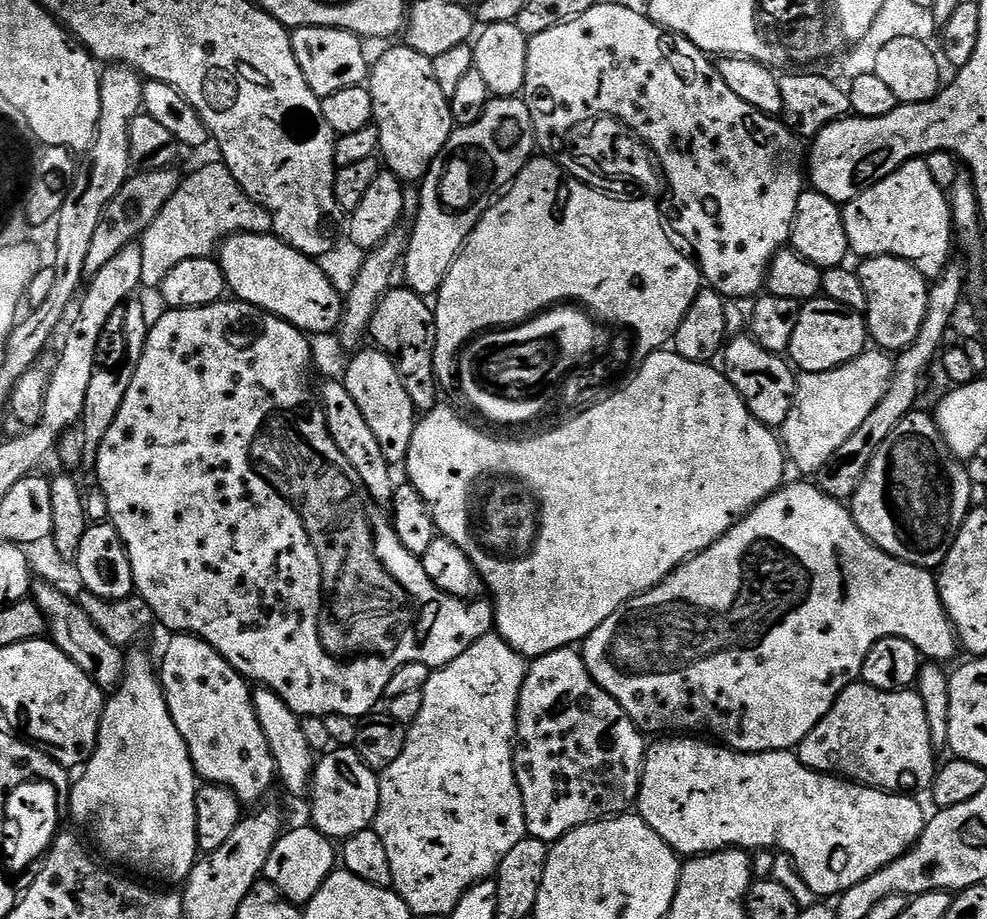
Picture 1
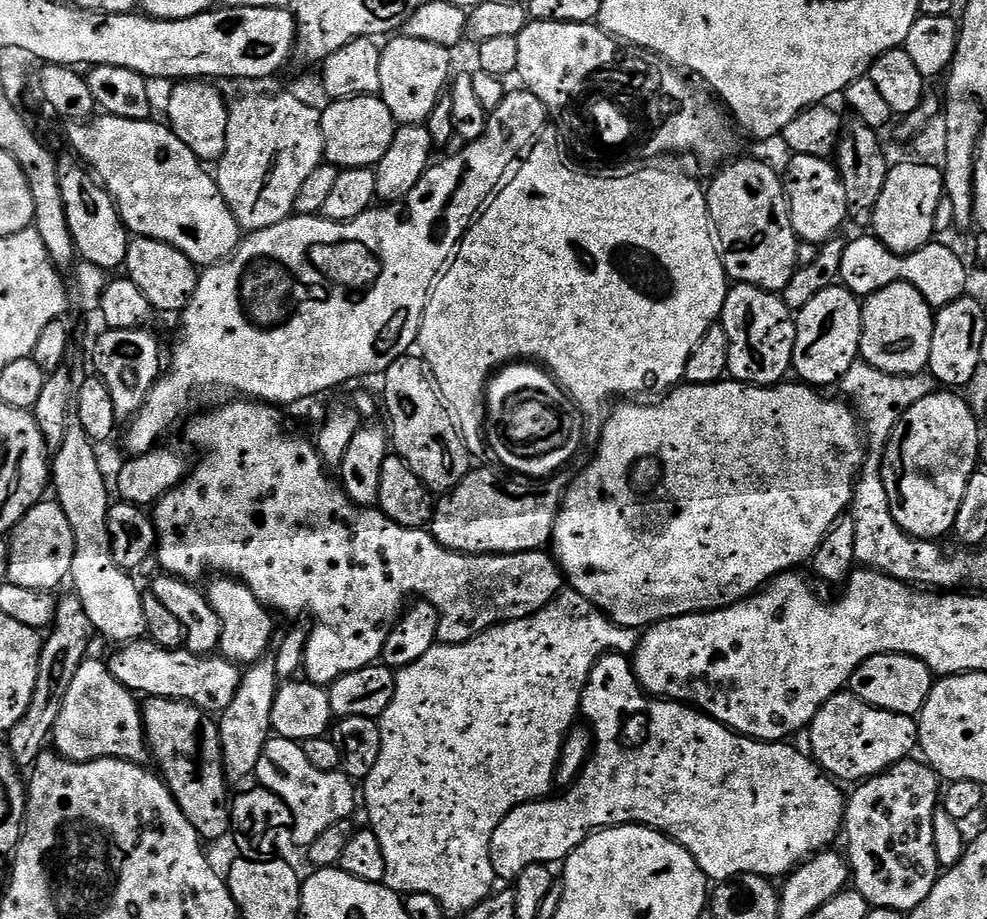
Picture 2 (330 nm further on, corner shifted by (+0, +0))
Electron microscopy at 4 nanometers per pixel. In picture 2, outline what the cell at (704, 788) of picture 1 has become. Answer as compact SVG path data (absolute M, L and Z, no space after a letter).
M610 652L607 656L601 656L600 661L590 670L590 678L584 687L584 693L580 699L579 715L588 719L587 727L590 729L591 738L594 741L590 757L581 769L580 774L572 781L565 796L559 794L542 800L532 800L528 804L519 804L502 822L498 822L498 830L494 830L494 838L490 838L490 866L494 866L494 874L501 881L514 882L531 864L559 865L568 859L582 841L593 832L601 828L617 828L619 824L642 824L645 828L655 828L657 832L664 833L670 839L682 845L687 852L698 862L698 866L704 871L704 875L712 882L731 880L733 876L784 876L793 868L804 863L810 856L818 852L831 849L832 844L841 835L844 826L844 810L846 807L845 793L840 793L841 785L833 777L829 776L811 755L799 752L791 748L788 742L765 742L753 740L751 736L742 736L739 732L713 720L711 716L705 716L703 712L683 703L663 698L649 698L640 683L636 680L631 659L619 652Z

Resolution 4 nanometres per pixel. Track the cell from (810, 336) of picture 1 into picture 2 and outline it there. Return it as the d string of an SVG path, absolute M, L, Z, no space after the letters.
M833 286L822 290L810 306L806 306L796 316L796 341L792 355L792 368L797 372L799 379L809 386L820 384L839 385L840 379L850 370L852 364L857 363L860 356L860 335L862 334L862 318L860 317L862 304L843 286Z

